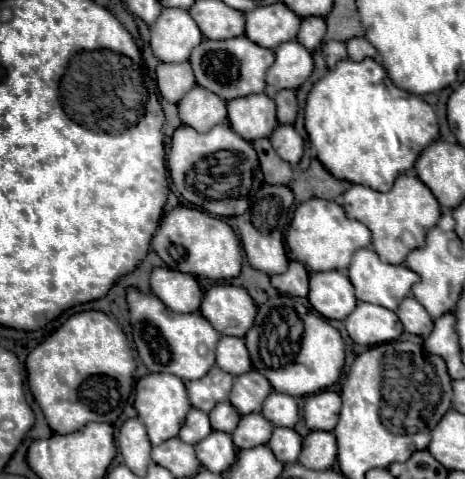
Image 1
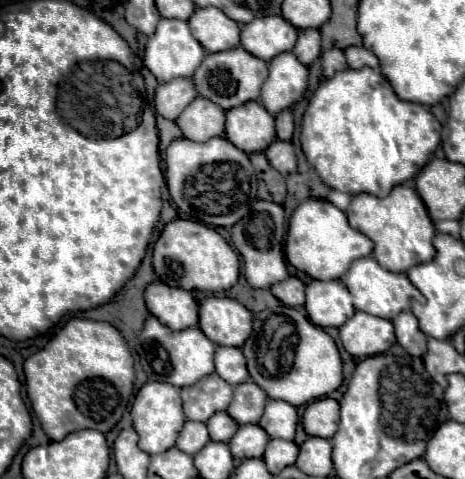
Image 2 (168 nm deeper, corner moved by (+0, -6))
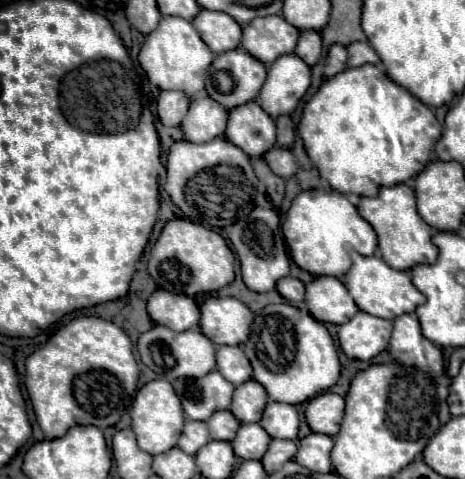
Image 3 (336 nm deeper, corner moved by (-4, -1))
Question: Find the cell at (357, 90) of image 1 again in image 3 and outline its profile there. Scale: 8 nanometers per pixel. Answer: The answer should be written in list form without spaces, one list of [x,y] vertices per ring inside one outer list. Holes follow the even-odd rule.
[[[362,65],[356,69],[346,69],[342,75],[322,83],[304,107],[298,131],[304,139],[304,149],[310,161],[320,173],[320,179],[328,181],[338,193],[374,197],[378,195],[378,187],[404,183],[426,167],[430,151],[438,141],[438,135],[442,135],[442,125],[430,107],[410,95],[404,87],[396,85],[378,65]]]

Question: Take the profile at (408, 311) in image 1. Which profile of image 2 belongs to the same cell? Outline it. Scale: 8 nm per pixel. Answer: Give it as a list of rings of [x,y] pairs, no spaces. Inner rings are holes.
[[[400,312],[398,318],[392,320],[396,328],[396,340],[404,346],[410,354],[424,354],[426,352],[426,334],[420,330],[418,320],[412,312]]]

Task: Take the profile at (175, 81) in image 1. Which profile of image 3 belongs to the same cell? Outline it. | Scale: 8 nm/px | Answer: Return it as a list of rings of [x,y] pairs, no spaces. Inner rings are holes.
[[[162,91],[158,99],[158,117],[166,127],[178,127],[188,111],[190,99],[182,91]]]

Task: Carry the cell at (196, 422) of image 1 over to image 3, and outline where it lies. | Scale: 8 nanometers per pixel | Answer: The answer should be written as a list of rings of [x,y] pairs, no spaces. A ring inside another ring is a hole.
[[[188,419],[184,423],[184,431],[178,439],[178,447],[182,451],[186,451],[188,455],[196,455],[198,449],[202,449],[208,441],[210,441],[210,433],[208,433],[206,423],[198,423],[198,421]]]

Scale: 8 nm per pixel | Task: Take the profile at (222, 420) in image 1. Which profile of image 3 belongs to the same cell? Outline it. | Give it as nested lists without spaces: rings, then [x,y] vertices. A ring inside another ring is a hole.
[[[216,411],[206,421],[206,425],[208,425],[210,437],[218,439],[218,441],[232,441],[240,427],[238,419],[234,419],[234,415],[230,415],[230,411]]]

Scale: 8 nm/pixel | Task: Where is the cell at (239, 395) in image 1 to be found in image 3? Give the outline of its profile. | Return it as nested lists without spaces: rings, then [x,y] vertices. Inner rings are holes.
[[[250,379],[236,387],[230,411],[240,423],[258,423],[258,419],[262,419],[266,401],[268,401],[266,389],[258,381]]]

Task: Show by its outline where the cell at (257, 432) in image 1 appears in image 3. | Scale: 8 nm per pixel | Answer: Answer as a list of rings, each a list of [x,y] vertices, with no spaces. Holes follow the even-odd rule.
[[[244,423],[238,429],[238,435],[232,439],[232,447],[236,457],[242,459],[262,459],[266,447],[270,443],[270,435],[258,427],[258,423]]]

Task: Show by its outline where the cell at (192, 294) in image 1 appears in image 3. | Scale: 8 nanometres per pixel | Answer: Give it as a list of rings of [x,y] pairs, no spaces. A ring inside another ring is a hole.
[[[154,291],[148,299],[148,315],[156,325],[170,327],[172,331],[188,331],[198,327],[198,305],[186,295],[170,295],[168,291]]]

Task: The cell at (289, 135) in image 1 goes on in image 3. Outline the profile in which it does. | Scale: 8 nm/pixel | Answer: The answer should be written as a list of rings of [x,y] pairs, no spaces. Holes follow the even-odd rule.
[[[274,147],[264,155],[264,161],[272,169],[272,173],[282,179],[288,179],[296,173],[296,159],[294,159],[292,151],[288,151],[288,149]]]

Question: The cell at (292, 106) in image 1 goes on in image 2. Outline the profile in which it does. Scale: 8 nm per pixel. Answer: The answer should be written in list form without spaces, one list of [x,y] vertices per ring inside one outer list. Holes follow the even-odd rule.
[[[288,108],[276,114],[276,132],[278,132],[280,140],[290,140],[292,138],[294,118],[292,118],[292,112]]]

